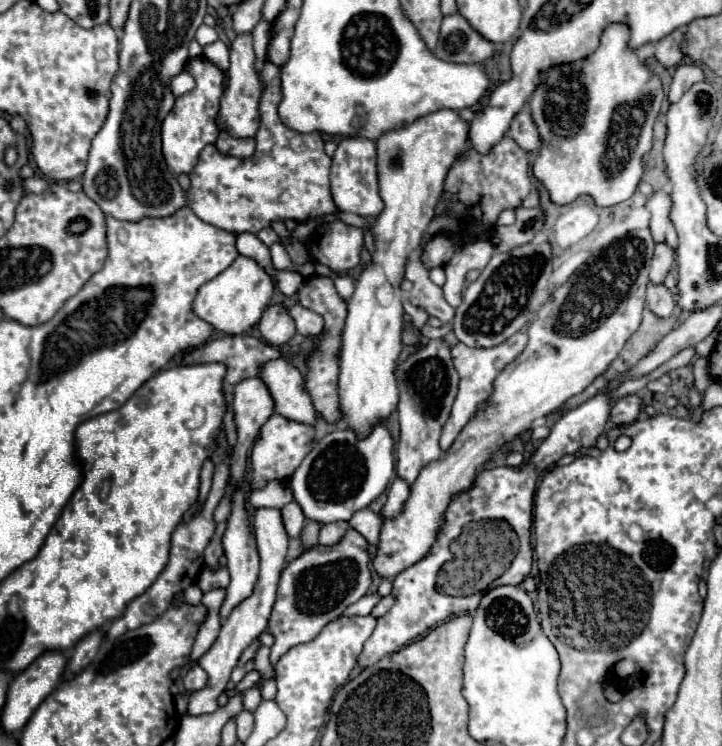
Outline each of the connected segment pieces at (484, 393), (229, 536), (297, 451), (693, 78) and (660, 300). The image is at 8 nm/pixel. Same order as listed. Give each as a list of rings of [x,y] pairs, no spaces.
[[[516,332],[510,340],[506,340],[500,346],[494,346],[494,348],[468,348],[464,344],[452,346],[454,366],[456,366],[456,370],[460,374],[460,392],[456,396],[452,414],[450,414],[450,418],[448,418],[448,422],[444,424],[444,430],[442,430],[442,438],[440,438],[442,450],[448,450],[452,446],[452,442],[456,440],[456,436],[460,434],[460,430],[464,428],[464,424],[476,414],[478,404],[482,404],[484,400],[488,400],[488,396],[492,394],[492,382],[494,382],[494,378],[500,374],[500,370],[506,364],[510,364],[524,350],[526,342],[528,342],[526,332]]]
[[[238,488],[236,494],[234,494],[234,508],[232,508],[232,514],[230,514],[230,520],[228,520],[228,528],[226,528],[226,534],[224,534],[224,540],[222,540],[224,542],[224,554],[228,558],[230,584],[226,588],[224,604],[220,606],[220,618],[228,618],[230,612],[254,592],[254,584],[258,580],[258,564],[260,564],[260,560],[258,560],[254,534],[250,532],[250,522],[248,522],[248,514],[246,514],[244,502],[246,502],[246,496],[244,496],[242,488]]]
[[[272,414],[268,418],[268,422],[260,428],[258,440],[254,442],[254,448],[252,448],[254,468],[252,468],[250,488],[258,490],[258,488],[264,488],[272,480],[290,480],[294,470],[306,458],[306,452],[310,452],[312,446],[314,446],[314,428],[312,426],[286,420],[280,414]]]
[[[680,64],[674,72],[674,80],[670,86],[670,102],[678,102],[680,96],[696,82],[704,80],[704,70],[700,64]]]
[[[650,284],[646,288],[646,306],[662,318],[672,316],[676,302],[674,302],[674,294],[664,286],[664,284]]]

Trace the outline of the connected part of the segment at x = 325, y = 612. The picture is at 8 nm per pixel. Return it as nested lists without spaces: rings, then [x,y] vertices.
[[[350,528],[340,544],[304,550],[296,560],[288,564],[280,576],[276,604],[268,622],[268,632],[276,638],[270,654],[272,666],[276,666],[288,648],[314,640],[328,622],[336,620],[350,604],[358,602],[368,592],[372,584],[368,560],[366,538]]]

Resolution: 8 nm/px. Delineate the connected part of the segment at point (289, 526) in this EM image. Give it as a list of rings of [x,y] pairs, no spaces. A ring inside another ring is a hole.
[[[290,502],[290,504],[286,504],[282,508],[282,520],[284,520],[284,528],[286,528],[288,538],[300,536],[306,518],[304,518],[304,514],[302,514],[302,510],[300,510],[300,506],[296,502]]]

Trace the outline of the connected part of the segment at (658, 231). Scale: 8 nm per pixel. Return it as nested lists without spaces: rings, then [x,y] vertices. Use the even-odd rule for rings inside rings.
[[[658,190],[654,192],[644,208],[650,212],[650,230],[652,230],[652,238],[656,242],[666,242],[672,248],[678,246],[678,238],[676,238],[676,228],[670,222],[670,208],[672,208],[672,200],[670,194],[666,190]]]

